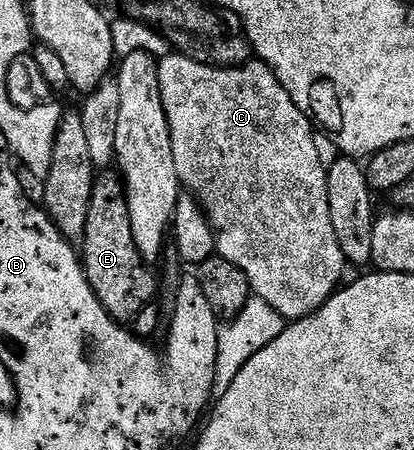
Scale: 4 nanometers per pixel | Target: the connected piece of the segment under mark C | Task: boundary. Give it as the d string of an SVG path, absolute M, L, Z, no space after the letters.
M171 52L167 57L160 57L158 63L161 98L165 104L173 144L173 164L177 168L180 183L199 203L216 233L215 248L218 257L229 260L229 264L237 264L237 268L241 268L241 272L245 272L249 280L252 295L265 300L265 304L269 304L269 308L273 308L284 320L298 320L314 314L330 300L336 290L340 289L344 281L342 278L345 259L341 252L341 244L337 244L337 235L333 233L333 220L329 217L327 168L322 166L320 157L317 156L312 119L303 114L301 108L297 108L297 104L293 104L289 92L285 92L275 73L264 62L252 60L243 66L210 66L197 60L189 60L178 52Z

